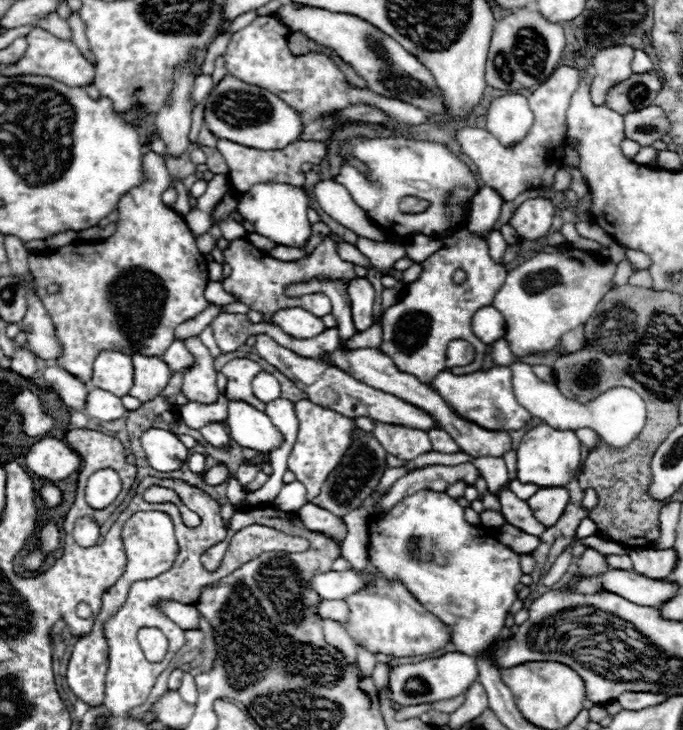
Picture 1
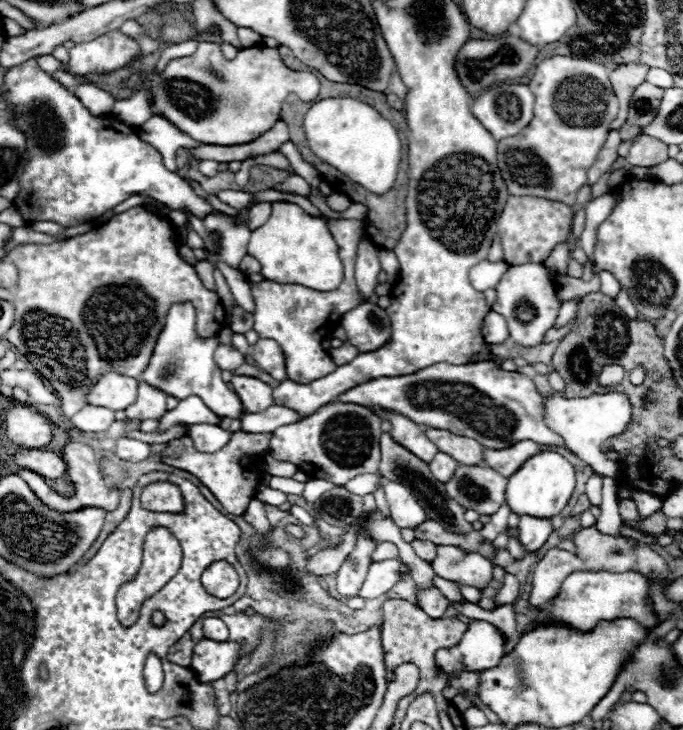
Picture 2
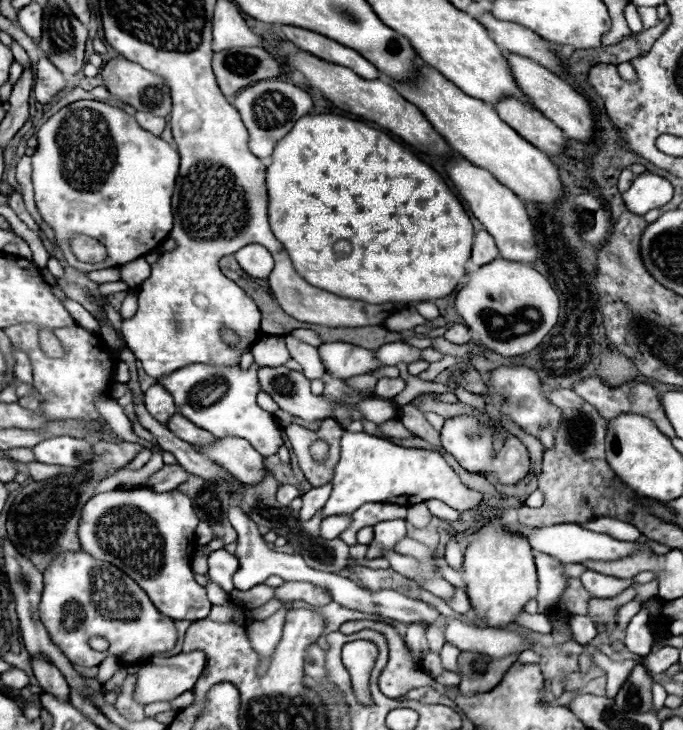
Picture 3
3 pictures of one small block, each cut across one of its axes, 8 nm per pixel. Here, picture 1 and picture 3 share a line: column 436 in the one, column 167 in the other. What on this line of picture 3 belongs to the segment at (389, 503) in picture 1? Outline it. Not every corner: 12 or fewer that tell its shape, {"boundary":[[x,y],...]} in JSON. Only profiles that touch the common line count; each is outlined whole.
{"boundary":[[179,464],[164,465],[147,487],[168,492],[188,480]]}

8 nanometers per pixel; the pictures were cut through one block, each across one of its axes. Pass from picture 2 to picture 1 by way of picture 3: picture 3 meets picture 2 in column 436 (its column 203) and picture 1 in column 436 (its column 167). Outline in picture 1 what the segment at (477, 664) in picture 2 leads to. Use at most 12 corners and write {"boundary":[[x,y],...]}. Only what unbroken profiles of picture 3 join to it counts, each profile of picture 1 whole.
{"boundary":[[472,656],[390,668],[392,698],[402,706],[454,698],[476,682]]}

